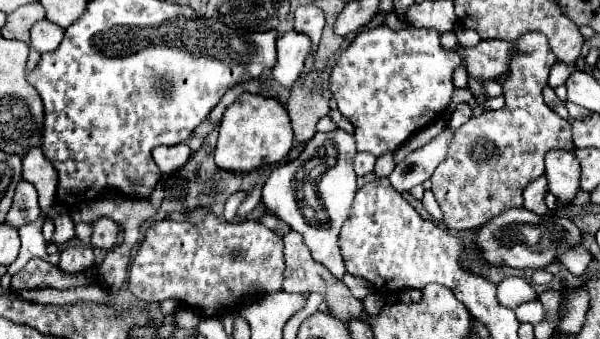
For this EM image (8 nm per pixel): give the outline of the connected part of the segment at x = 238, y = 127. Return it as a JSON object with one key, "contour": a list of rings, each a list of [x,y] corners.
{"contour":[[[241,94],[223,114],[219,122],[219,140],[215,162],[227,172],[251,172],[281,162],[293,146],[293,128],[285,106],[275,98],[257,94]]]}

